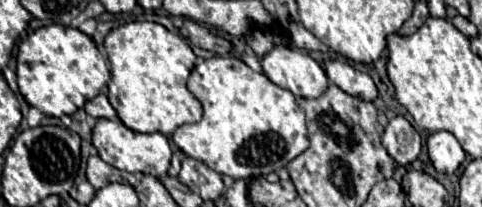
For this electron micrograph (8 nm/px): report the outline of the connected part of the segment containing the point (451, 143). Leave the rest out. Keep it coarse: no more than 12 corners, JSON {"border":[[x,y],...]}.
{"border":[[449,132],[431,134],[427,150],[435,170],[457,172],[465,160]]}

